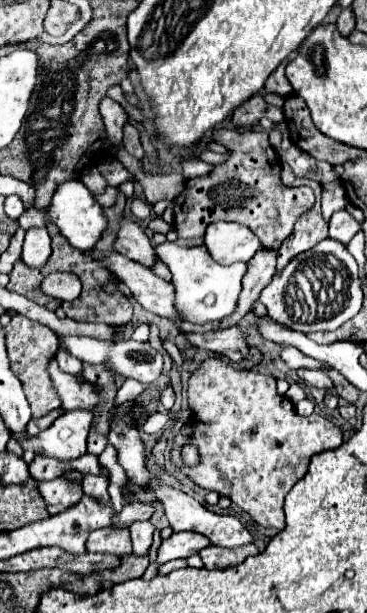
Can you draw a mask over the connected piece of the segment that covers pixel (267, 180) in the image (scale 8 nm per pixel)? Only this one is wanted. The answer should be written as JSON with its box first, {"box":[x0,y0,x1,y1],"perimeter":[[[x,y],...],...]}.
{"box":[173,129,315,247],"perimeter":[[[215,129],[213,131],[213,141],[221,143],[229,157],[225,163],[215,165],[207,175],[203,177],[193,177],[185,181],[185,189],[181,191],[179,197],[173,199],[173,209],[175,209],[175,223],[173,229],[179,233],[179,237],[203,237],[205,229],[213,221],[233,221],[247,225],[261,241],[263,247],[281,247],[281,243],[289,237],[293,231],[295,221],[307,213],[315,205],[315,195],[311,187],[285,187],[281,183],[281,159],[277,151],[271,147],[267,131],[233,131],[233,129]]]}

